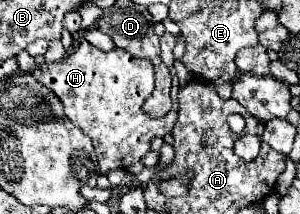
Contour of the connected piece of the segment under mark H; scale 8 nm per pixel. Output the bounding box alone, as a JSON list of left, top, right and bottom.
[33,33,179,175]

